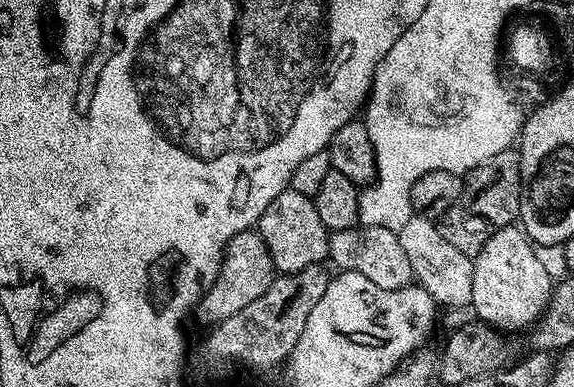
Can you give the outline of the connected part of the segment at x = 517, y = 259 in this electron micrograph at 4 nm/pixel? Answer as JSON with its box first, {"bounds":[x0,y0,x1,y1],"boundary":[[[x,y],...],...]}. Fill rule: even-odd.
{"bounds":[471,226,555,333],"boundary":[[[497,226],[490,231],[487,242],[483,242],[483,250],[472,257],[471,308],[477,311],[476,319],[480,323],[504,333],[528,329],[540,320],[542,312],[549,306],[555,280],[549,277],[536,251],[540,252],[520,227]]]}

